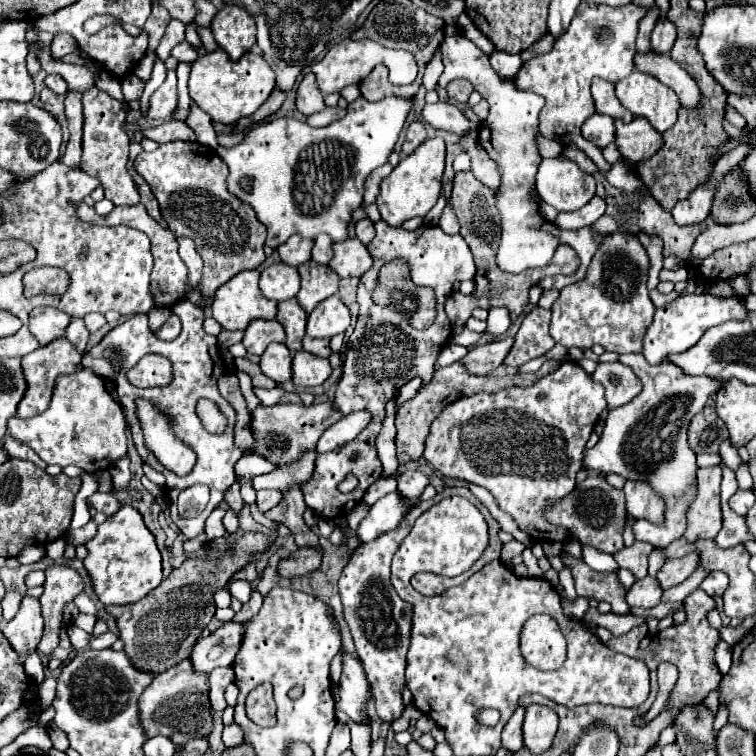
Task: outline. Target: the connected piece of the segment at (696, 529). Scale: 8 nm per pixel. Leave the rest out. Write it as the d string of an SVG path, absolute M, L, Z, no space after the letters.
M699 468L697 470L699 492L691 502L687 512L687 532L683 538L695 542L699 538L715 538L721 530L721 502L719 502L719 484L721 484L721 468Z

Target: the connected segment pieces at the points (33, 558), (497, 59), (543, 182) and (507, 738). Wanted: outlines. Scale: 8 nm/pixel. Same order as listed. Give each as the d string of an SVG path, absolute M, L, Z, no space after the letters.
M34 544L25 547L17 556L17 560L24 565L32 564L45 557L46 553L44 544Z
M497 48L491 52L489 60L491 60L493 70L495 70L501 78L513 78L513 76L519 72L521 64L523 64L519 54L507 54L507 52L501 52L501 50L497 50Z
M549 158L539 166L537 192L558 212L572 212L595 196L595 178L569 158Z
M519 706L515 710L515 714L509 718L509 722L505 724L505 728L503 728L503 734L501 734L503 748L509 750L511 754L515 754L523 746L523 732L521 732L523 718L525 718L525 708Z

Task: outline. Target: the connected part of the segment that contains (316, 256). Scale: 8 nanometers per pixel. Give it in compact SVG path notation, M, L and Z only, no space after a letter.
M319 234L315 238L315 246L313 246L313 256L311 260L317 264L329 264L333 258L333 248L331 248L333 240L327 234Z

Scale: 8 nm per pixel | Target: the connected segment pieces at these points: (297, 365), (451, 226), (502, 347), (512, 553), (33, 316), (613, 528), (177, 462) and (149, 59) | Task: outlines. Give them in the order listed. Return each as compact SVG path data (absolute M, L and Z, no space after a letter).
M305 350L293 356L293 384L311 388L321 386L331 376L331 366L327 358L317 358Z
M447 206L441 220L439 220L439 228L447 234L459 234L459 222L455 220L455 214L451 212L451 208Z
M503 338L503 340L497 340L497 342L475 346L473 350L467 352L463 362L467 364L467 370L471 374L485 376L485 374L491 374L495 368L499 368L503 364L511 346L513 346L513 338Z
M511 540L511 542L503 544L503 552L501 552L501 560L503 560L503 562L509 562L511 558L519 556L519 554L521 554L523 550L525 550L525 546L523 546L521 542L517 542L517 540Z
M39 306L39 308L33 308L29 314L29 330L41 346L55 340L55 336L63 336L69 322L71 322L71 316L55 308Z
M587 476L583 484L579 484L569 496L559 500L547 514L553 524L559 524L571 532L581 544L595 546L601 552L613 554L623 548L623 528L627 520L625 510L625 494L605 482L601 476Z
M145 398L135 400L135 414L144 433L146 448L169 472L187 476L193 470L197 456L167 424L171 422L171 414Z
M149 50L149 52L139 60L139 64L137 64L137 68L135 68L135 76L147 82L149 76L151 76L151 70L153 70L155 60L157 60L157 54L155 54L153 50Z

